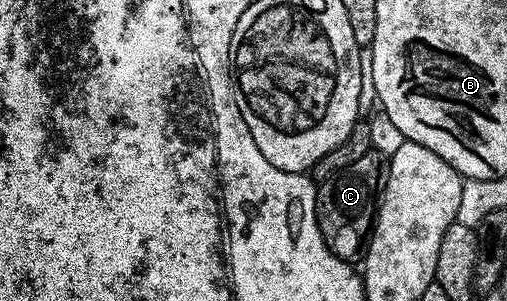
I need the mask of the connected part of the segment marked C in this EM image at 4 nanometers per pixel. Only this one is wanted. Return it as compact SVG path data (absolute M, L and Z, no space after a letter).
M370 150L344 169L329 175L316 191L316 221L326 248L336 257L354 265L370 248L370 236L378 217L378 205L386 185L387 156Z

